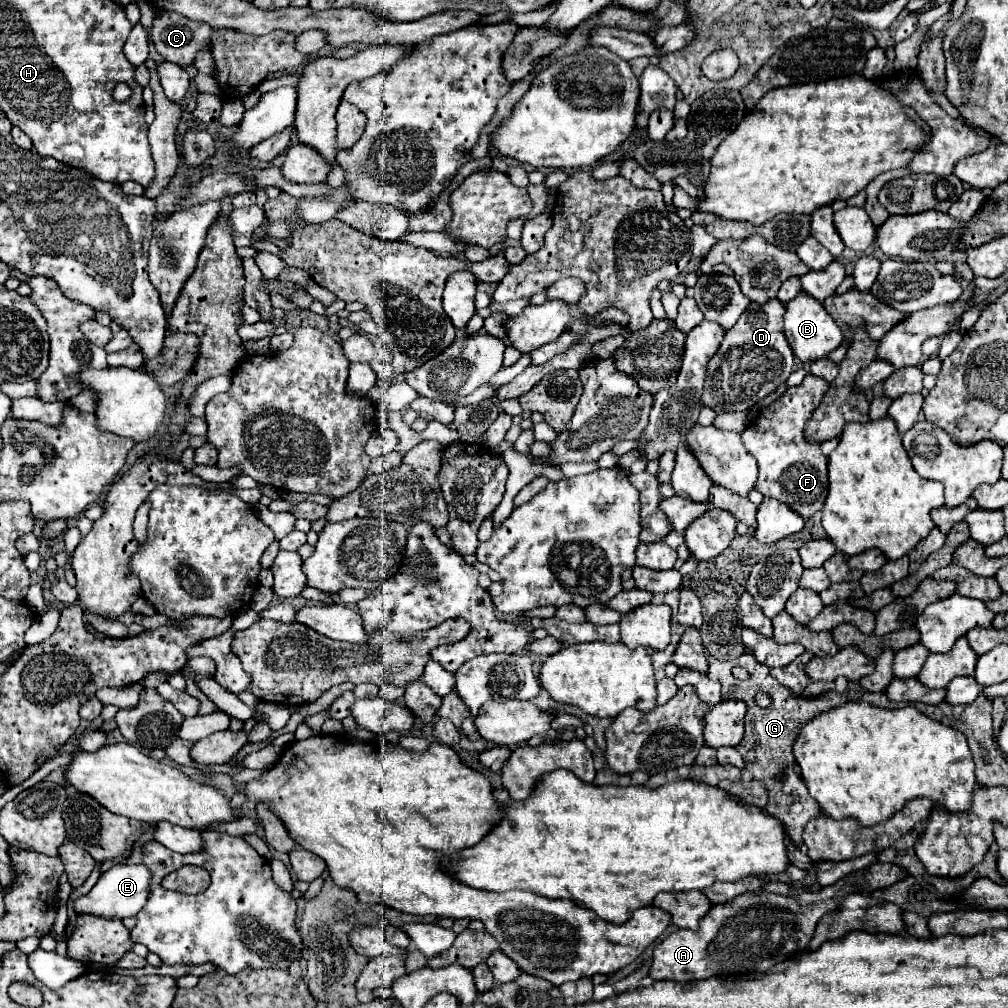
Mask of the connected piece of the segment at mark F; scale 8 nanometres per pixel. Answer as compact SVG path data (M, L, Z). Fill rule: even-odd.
M808 374L802 384L788 388L782 398L762 408L752 424L742 432L742 436L748 436L748 440L742 440L744 444L748 444L746 450L758 460L760 476L756 480L756 490L764 496L784 502L804 520L820 512L828 496L828 460L818 444L808 444L808 440L804 440L802 436L804 422L808 420L816 404L820 404L820 398L826 390L828 382L824 378ZM768 436L772 436L772 440L768 440ZM752 440L756 440L756 448L752 448Z

